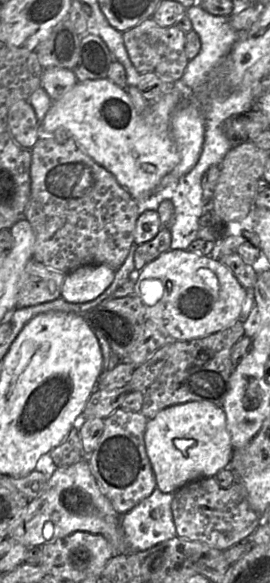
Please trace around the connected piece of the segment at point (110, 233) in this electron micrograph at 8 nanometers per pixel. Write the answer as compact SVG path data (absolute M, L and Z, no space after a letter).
M42 135L30 151L31 192L24 219L30 223L35 235L33 259L65 274L79 267L95 264L107 265L116 272L134 244L140 204L109 171L89 157L72 137L60 144L53 135Z

